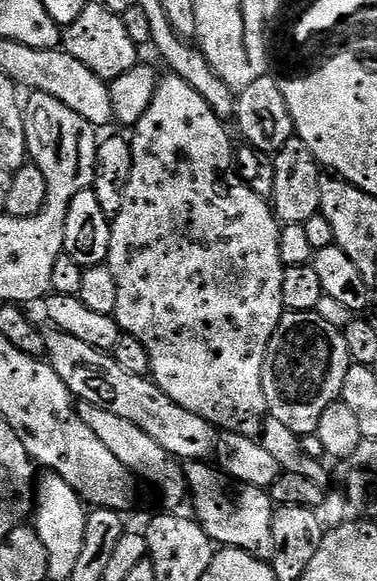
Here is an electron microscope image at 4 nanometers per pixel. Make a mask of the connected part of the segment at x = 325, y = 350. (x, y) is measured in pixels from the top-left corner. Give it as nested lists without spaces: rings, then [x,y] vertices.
[[[316,310],[285,312],[268,345],[262,372],[267,413],[286,424],[290,432],[315,435],[322,412],[340,398],[349,365],[346,340],[339,325],[327,322]]]

